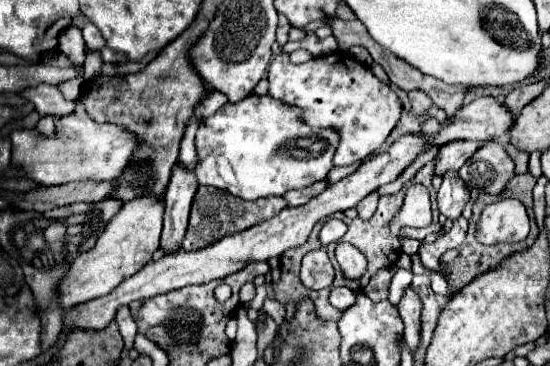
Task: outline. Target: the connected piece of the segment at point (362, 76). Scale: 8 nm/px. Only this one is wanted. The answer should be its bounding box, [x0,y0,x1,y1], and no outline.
[267,51,403,165]

